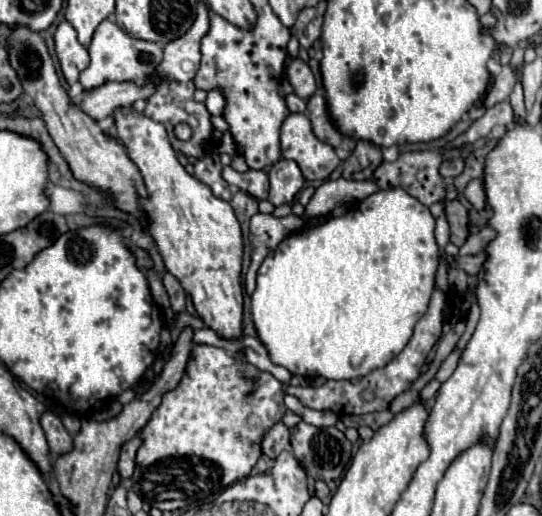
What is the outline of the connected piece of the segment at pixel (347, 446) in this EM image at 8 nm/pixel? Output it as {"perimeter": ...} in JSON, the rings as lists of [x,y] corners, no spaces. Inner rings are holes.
{"perimeter":[[[300,422],[290,430],[290,434],[292,434],[292,452],[298,458],[298,462],[302,464],[302,468],[308,472],[310,478],[330,482],[330,480],[340,478],[344,474],[344,470],[348,468],[352,444],[344,436],[344,432],[340,432],[338,428],[334,428],[334,426],[316,428],[306,422]]]}

